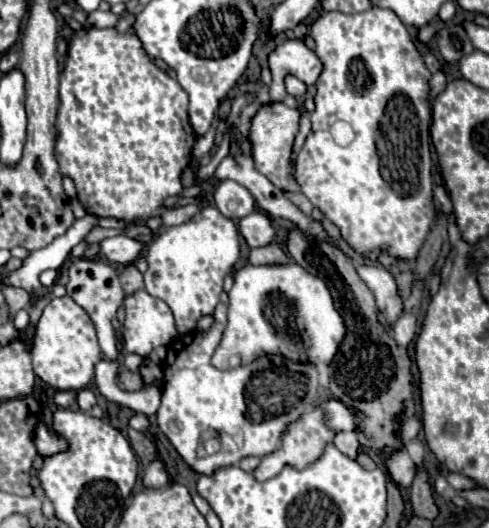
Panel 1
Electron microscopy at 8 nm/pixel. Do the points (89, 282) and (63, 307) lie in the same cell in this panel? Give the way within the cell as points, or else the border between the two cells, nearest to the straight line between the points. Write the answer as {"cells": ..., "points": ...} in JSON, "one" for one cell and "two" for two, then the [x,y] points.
{"cells":"two","points":[[67,295],[78,306],[81,306],[90,317],[90,320],[92,320],[101,348],[102,360]]}

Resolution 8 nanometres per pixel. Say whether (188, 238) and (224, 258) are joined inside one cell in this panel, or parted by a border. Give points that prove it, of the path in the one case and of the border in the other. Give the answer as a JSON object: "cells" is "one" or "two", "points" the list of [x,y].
{"cells":"one","points":[[210,245]]}

